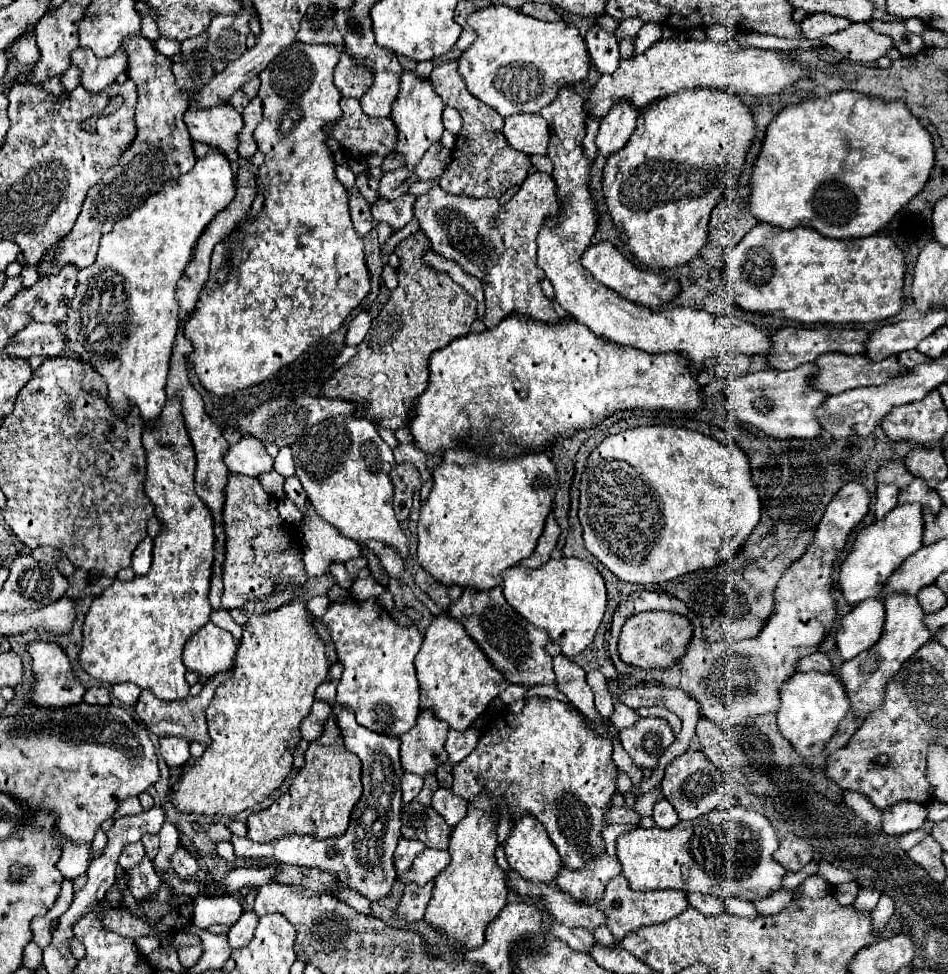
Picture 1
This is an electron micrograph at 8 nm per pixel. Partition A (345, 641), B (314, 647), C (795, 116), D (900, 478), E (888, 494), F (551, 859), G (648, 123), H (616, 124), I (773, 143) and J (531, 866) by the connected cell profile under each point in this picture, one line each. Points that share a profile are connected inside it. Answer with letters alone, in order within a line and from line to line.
A
B
C I
D
E
F J
G
H

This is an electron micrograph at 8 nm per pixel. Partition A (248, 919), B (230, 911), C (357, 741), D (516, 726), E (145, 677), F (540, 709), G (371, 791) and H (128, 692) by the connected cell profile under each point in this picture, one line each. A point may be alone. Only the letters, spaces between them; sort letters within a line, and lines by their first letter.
A
B
C G
D F
E
H

